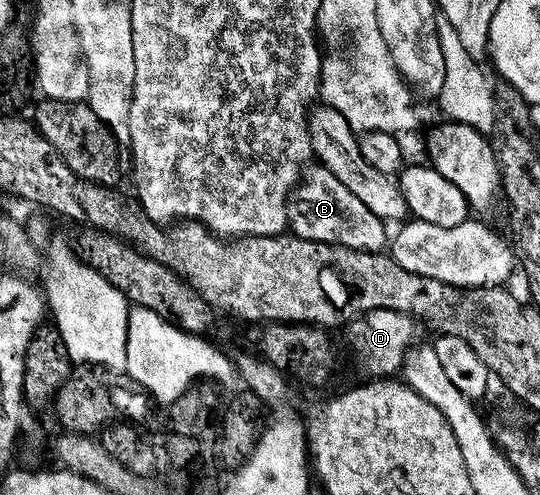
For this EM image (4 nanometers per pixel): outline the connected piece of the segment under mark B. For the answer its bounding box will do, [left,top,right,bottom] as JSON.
[288,164,390,252]

